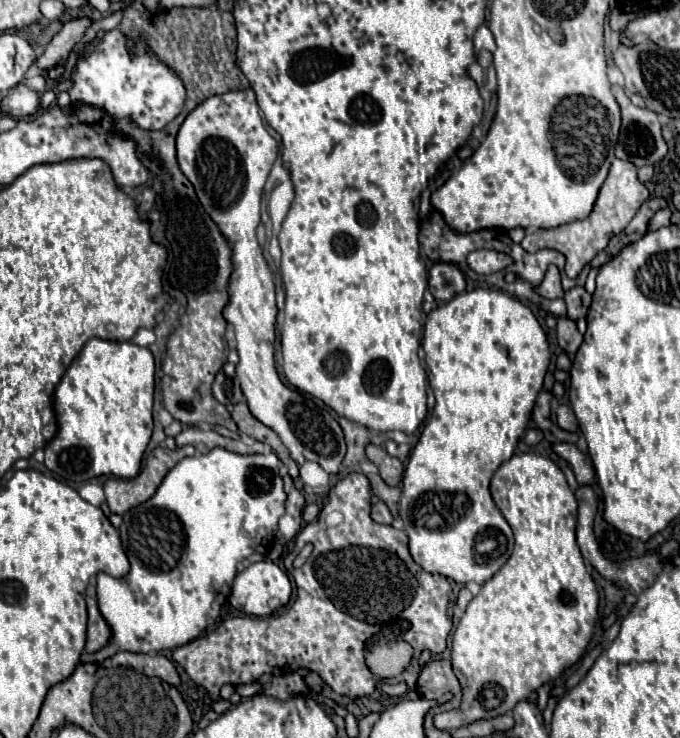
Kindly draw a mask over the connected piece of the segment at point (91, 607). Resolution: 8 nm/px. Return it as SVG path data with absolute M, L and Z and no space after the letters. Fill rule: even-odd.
M92 578L92 582L86 588L86 602L88 602L88 640L86 640L86 652L98 652L98 650L102 650L110 642L112 630L110 630L108 622L104 620L104 616L98 610L94 578Z

